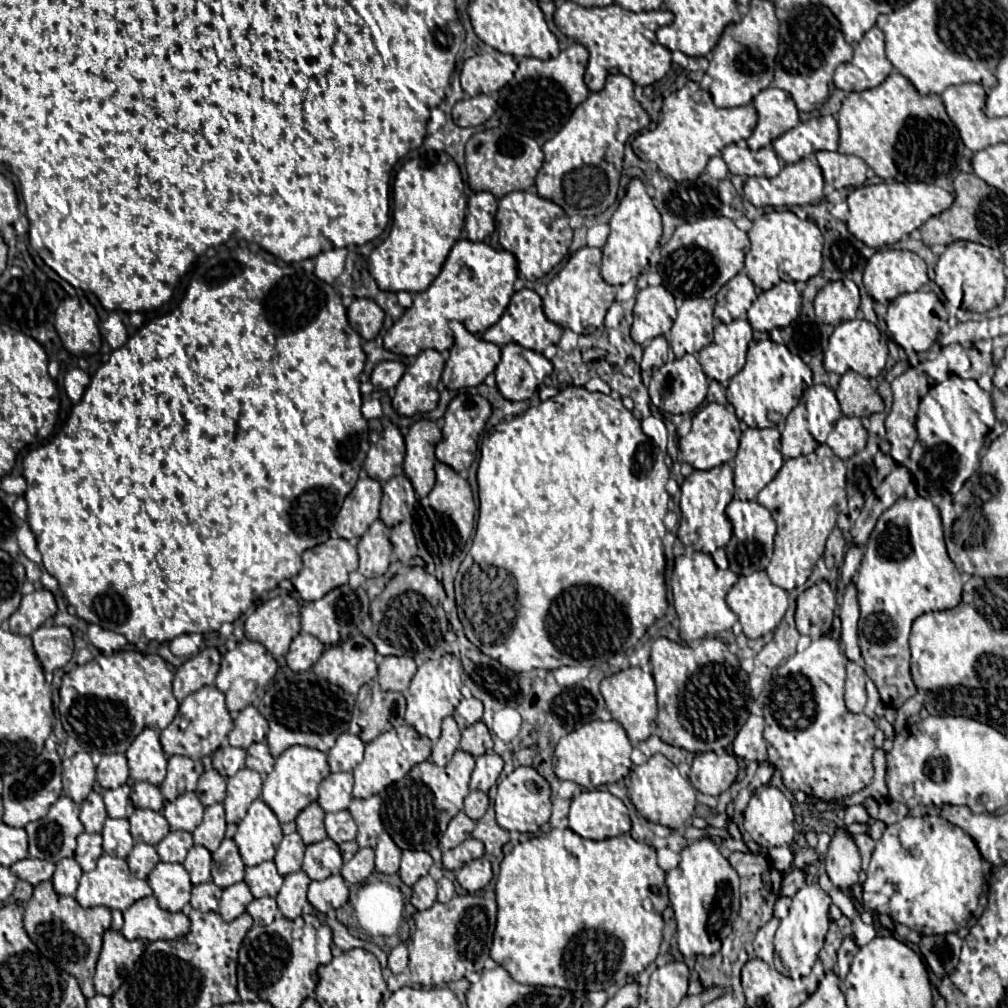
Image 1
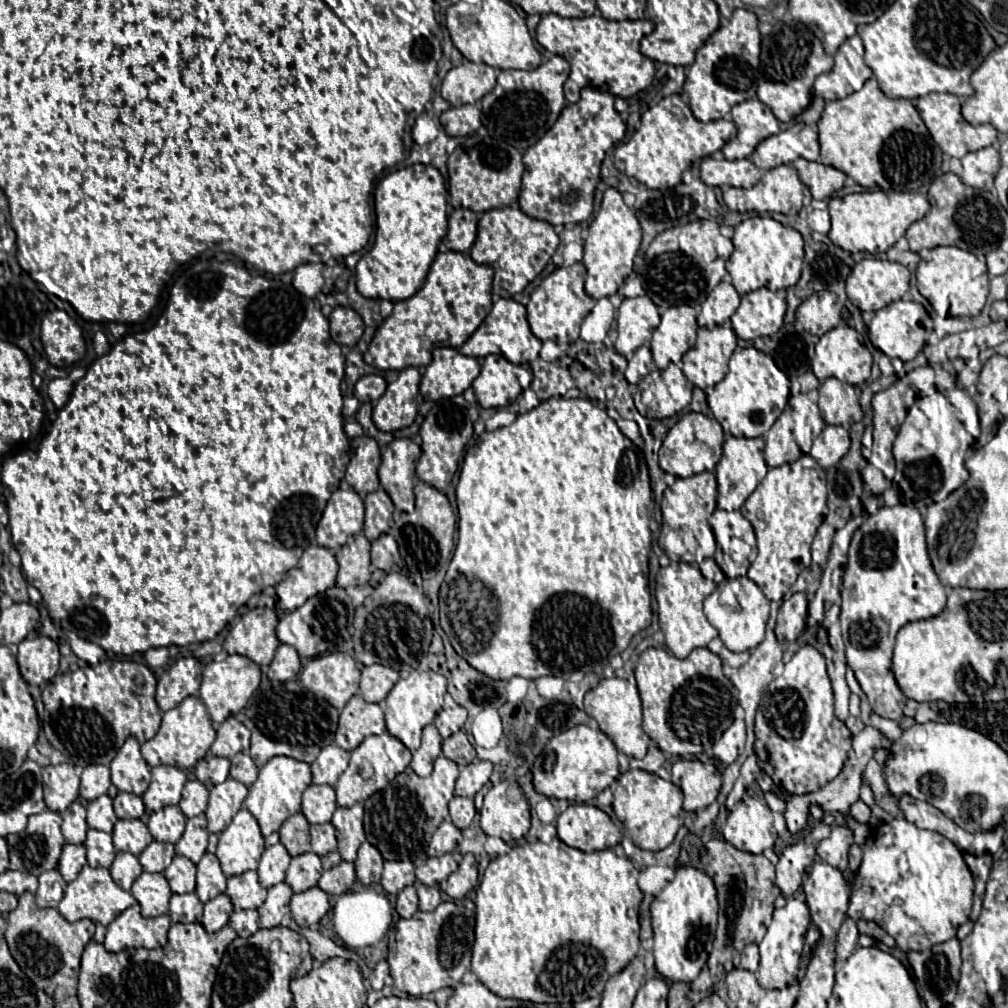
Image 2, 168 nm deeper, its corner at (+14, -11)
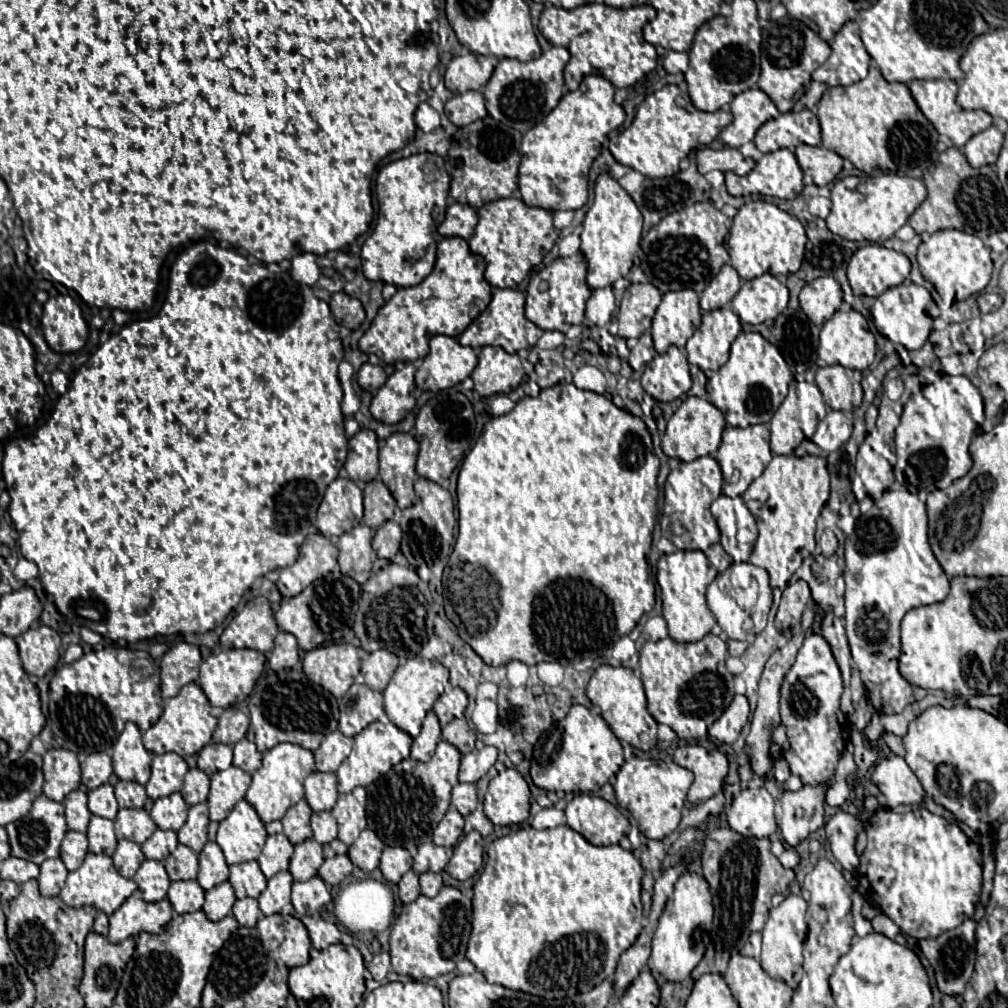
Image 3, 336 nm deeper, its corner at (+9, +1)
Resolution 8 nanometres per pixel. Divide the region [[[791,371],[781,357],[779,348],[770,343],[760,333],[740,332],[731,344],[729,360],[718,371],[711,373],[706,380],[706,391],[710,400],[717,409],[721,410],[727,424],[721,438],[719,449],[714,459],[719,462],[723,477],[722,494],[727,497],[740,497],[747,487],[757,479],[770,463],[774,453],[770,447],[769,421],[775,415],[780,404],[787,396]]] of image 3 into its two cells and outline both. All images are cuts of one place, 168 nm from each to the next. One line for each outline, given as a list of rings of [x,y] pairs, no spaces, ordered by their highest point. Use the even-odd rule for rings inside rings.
[[[740,332],[731,344],[727,363],[707,377],[706,391],[708,400],[721,410],[728,426],[744,428],[769,424],[787,396],[789,381],[791,371],[779,348],[758,332]]]
[[[768,424],[749,425],[749,427],[726,426],[721,443],[714,459],[719,462],[723,477],[722,494],[727,497],[740,497],[747,487],[757,479],[770,463],[774,453],[770,447]]]

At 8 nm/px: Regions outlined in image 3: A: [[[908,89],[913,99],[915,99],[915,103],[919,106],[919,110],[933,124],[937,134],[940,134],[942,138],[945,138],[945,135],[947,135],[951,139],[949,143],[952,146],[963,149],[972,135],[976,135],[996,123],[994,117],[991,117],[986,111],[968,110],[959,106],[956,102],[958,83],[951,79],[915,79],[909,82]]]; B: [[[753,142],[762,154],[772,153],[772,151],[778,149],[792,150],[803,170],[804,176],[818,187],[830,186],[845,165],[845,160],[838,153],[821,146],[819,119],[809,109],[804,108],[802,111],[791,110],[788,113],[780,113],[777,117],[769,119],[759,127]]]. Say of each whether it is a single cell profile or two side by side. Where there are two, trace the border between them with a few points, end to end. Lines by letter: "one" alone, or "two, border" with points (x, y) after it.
A: one
B: two, border (820, 146), (801, 143), (793, 151)

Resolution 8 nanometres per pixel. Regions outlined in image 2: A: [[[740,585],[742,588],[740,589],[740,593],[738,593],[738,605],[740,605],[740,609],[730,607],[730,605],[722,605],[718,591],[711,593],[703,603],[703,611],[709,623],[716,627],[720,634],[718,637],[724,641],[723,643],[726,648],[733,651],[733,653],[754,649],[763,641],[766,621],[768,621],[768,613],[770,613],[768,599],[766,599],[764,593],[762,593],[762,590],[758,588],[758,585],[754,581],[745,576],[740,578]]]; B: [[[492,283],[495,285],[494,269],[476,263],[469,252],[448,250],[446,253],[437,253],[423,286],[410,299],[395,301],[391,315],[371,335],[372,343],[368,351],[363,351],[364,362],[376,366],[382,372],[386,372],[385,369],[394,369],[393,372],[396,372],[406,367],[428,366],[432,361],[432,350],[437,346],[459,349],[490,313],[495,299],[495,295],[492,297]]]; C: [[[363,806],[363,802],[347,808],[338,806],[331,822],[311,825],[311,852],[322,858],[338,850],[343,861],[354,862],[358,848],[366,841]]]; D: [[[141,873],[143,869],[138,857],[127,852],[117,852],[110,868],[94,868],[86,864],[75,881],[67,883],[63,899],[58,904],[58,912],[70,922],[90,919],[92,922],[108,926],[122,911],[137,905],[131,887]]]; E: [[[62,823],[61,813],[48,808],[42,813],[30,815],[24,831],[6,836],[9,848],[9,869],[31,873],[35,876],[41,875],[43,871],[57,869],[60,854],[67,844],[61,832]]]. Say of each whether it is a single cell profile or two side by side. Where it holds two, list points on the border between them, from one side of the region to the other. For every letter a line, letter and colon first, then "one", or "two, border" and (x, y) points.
A: one
B: one
C: two, border (331, 822), (335, 831), (337, 849)
D: two, border (109, 868), (111, 878), (119, 886), (130, 891)
E: one

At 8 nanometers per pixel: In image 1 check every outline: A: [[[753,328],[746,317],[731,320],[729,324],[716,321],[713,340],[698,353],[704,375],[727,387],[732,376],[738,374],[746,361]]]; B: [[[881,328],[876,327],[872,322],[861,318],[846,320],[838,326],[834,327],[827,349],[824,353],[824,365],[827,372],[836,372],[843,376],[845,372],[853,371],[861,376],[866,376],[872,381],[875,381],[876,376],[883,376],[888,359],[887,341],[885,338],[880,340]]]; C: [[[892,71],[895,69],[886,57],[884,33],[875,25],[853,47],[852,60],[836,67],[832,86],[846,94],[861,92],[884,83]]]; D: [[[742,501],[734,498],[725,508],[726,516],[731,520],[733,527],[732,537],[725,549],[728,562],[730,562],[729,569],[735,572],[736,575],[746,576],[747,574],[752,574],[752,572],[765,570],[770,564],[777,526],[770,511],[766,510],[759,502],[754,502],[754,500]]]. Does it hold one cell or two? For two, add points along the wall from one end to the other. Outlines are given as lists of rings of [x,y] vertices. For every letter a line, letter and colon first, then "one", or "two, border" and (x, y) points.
A: one
B: one
C: one
D: one

